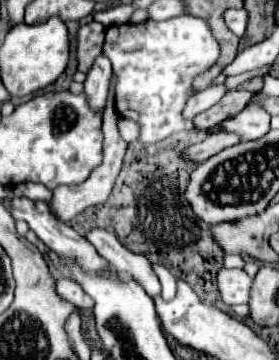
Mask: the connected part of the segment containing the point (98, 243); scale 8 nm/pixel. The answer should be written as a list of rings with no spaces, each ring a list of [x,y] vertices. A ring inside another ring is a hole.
[[[92,229],[86,233],[86,241],[94,245],[94,249],[120,273],[128,273],[134,277],[150,297],[160,293],[158,277],[150,269],[150,261],[144,255],[132,253],[126,249],[118,237],[106,229]]]

